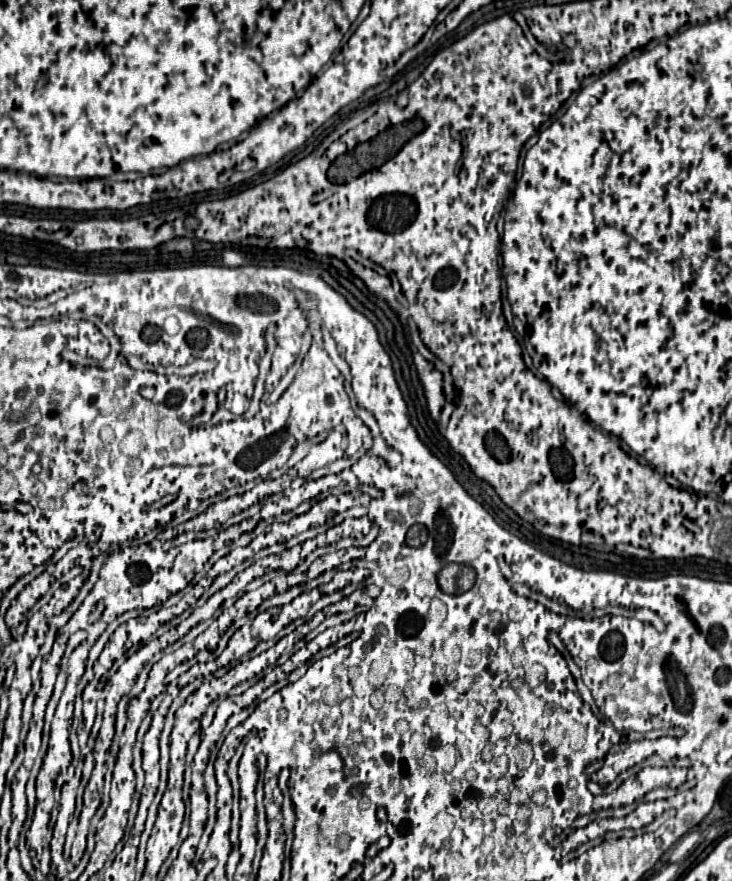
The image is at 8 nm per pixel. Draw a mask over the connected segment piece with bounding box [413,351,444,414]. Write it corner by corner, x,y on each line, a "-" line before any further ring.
417,351
413,352
413,361
416,364
416,372
418,372
418,378
424,386
424,394
426,394
426,402
428,402
428,410
430,414
440,414
440,408
442,408
442,376
440,372
434,370
434,366
424,360
421,354

